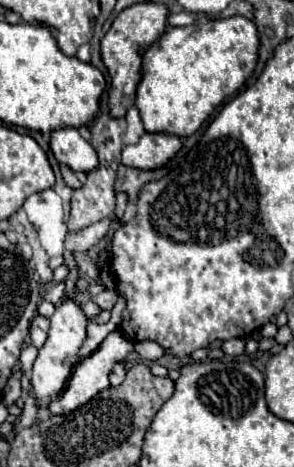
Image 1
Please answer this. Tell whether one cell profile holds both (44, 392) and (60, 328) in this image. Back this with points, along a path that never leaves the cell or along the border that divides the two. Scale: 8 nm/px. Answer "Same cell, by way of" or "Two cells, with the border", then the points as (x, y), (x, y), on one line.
Same cell, by way of (47, 353)

